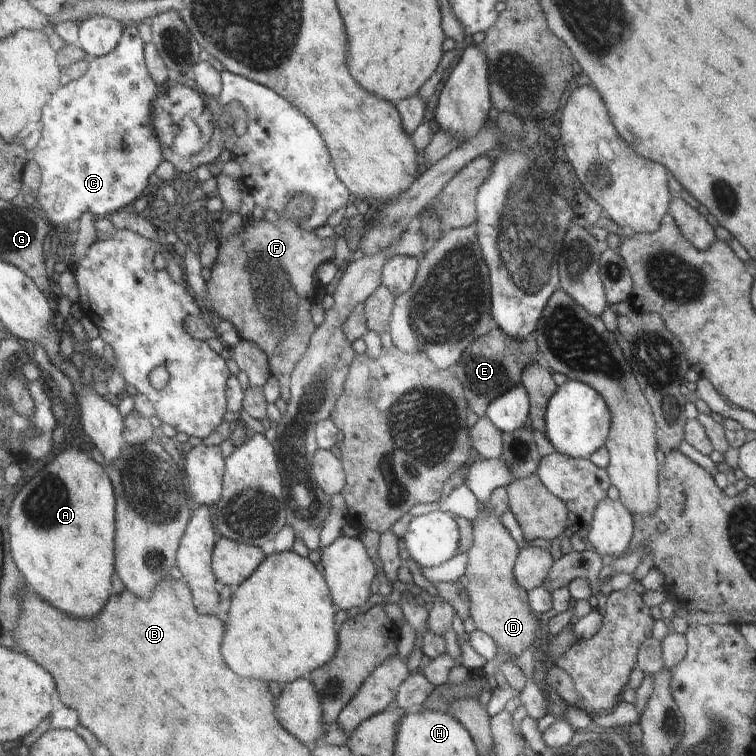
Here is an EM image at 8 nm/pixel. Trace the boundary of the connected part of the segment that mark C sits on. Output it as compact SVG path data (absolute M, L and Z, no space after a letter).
M127 24L127 28L123 29L119 43L107 55L101 57L88 58L88 66L86 72L75 81L70 81L66 85L62 85L45 106L42 122L39 123L42 129L40 142L35 149L35 159L40 163L43 170L43 185L38 193L38 207L44 216L56 226L66 226L74 220L79 220L81 214L91 212L95 218L108 218L108 214L124 209L130 202L134 202L142 190L148 186L148 178L150 174L156 170L156 166L165 160L162 149L163 144L158 140L155 126L153 125L153 103L156 100L156 84L152 74L148 74L148 65L144 62L144 42L138 36L136 24Z

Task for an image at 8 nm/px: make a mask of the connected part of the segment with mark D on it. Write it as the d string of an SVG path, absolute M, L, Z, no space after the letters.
M489 512L489 517L483 521L475 521L472 523L473 543L467 550L468 560L466 572L463 580L468 592L470 601L470 617L476 623L476 628L486 633L497 646L496 660L502 662L519 662L522 652L528 650L536 638L538 638L538 623L530 612L529 593L527 590L517 583L513 568L516 566L516 558L518 558L518 550L520 546L512 540L512 536L506 532L506 528L502 526L502 522Z

